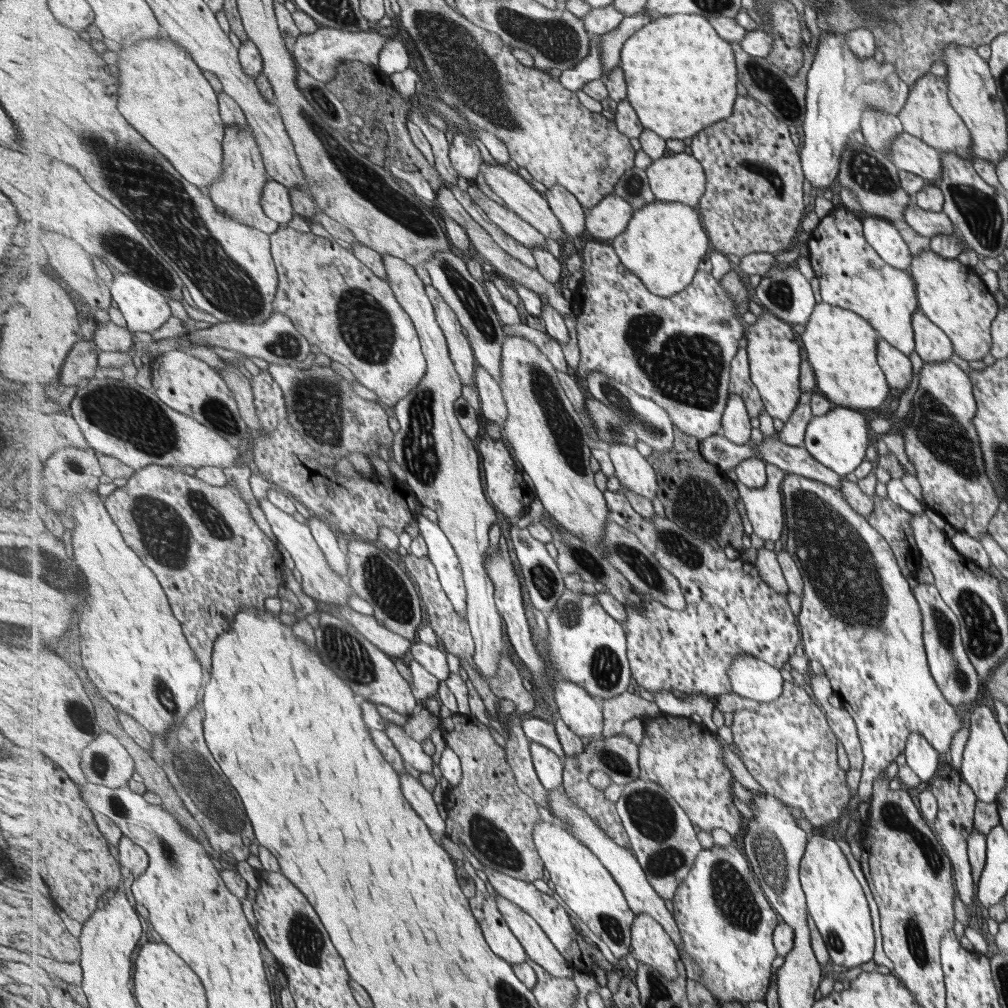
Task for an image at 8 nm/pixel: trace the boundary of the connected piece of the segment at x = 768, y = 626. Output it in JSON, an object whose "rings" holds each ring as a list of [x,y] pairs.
{"rings":[[[607,489],[604,495],[608,500],[610,520],[634,532],[656,554],[659,562],[665,564],[665,568],[680,580],[687,602],[687,608],[679,611],[653,601],[649,594],[639,592],[643,608],[625,606],[627,620],[623,624],[628,632],[628,657],[632,665],[632,676],[640,686],[651,694],[657,694],[659,690],[679,690],[688,694],[701,692],[714,700],[721,694],[734,691],[728,671],[738,654],[755,656],[779,670],[787,666],[789,658],[797,650],[797,644],[802,642],[798,617],[793,614],[787,596],[783,596],[763,580],[756,564],[743,559],[730,559],[725,549],[703,542],[687,528],[667,517],[643,516],[636,511],[625,492],[611,492]]]}

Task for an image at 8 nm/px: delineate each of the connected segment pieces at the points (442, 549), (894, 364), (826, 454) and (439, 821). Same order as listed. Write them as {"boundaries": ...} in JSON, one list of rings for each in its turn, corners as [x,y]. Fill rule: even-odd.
{"boundaries":[[[[420,515],[418,523],[421,534],[428,544],[428,557],[436,565],[440,581],[448,593],[448,598],[464,618],[468,618],[467,597],[465,577],[463,576],[463,567],[461,559],[447,536],[447,533],[441,528],[439,522],[431,522],[429,518]]],[[[880,339],[876,345],[876,362],[887,377],[893,389],[905,390],[912,379],[911,362],[899,349],[893,348],[887,341]]],[[[835,406],[823,416],[814,416],[809,423],[805,448],[815,460],[831,468],[843,478],[863,464],[869,448],[869,422],[865,414],[847,407]]],[[[399,772],[399,774],[403,792],[405,798],[409,800],[409,804],[420,814],[421,819],[428,825],[433,836],[437,836],[437,840],[445,840],[445,837],[447,837],[446,819],[439,814],[438,802],[434,800],[433,794],[421,784],[419,779],[413,778],[406,772]]]]}

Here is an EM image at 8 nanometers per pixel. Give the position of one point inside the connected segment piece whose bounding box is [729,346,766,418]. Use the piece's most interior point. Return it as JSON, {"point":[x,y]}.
{"point":[742,385]}

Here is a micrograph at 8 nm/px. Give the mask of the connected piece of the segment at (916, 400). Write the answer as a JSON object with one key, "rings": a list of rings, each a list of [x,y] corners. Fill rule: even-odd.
{"rings":[[[951,361],[923,363],[919,370],[918,386],[911,400],[911,420],[909,427],[903,427],[900,436],[903,438],[905,454],[920,484],[924,506],[939,514],[944,522],[952,525],[957,532],[965,532],[977,539],[982,532],[988,533],[988,522],[996,515],[1000,499],[996,495],[991,481],[984,472],[984,462],[979,450],[979,439],[976,427],[972,423],[976,414],[976,400],[972,396],[972,382],[968,374],[960,370]]]}

